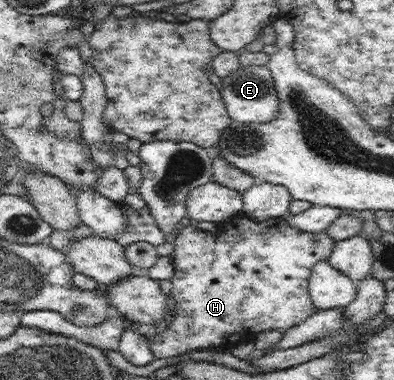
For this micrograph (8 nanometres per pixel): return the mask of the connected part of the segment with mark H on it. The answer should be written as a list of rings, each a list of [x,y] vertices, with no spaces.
[[[241,212],[221,223],[216,233],[201,230],[194,222],[180,229],[173,241],[171,255],[175,264],[171,280],[176,307],[171,326],[148,339],[155,358],[175,357],[203,349],[232,349],[240,342],[253,342],[262,331],[277,329],[285,333],[290,327],[313,315],[315,307],[308,290],[311,270],[317,262],[328,259],[336,241],[326,231],[301,231],[291,227],[288,215],[255,221]]]

